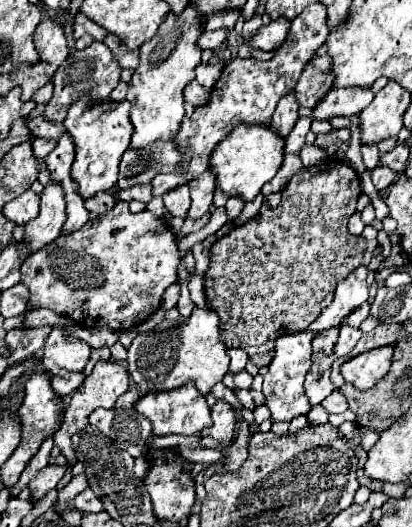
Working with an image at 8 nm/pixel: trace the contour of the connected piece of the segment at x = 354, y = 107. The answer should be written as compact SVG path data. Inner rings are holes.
M371 87L365 89L331 89L313 109L311 119L331 121L333 117L349 117L361 113L373 101Z

